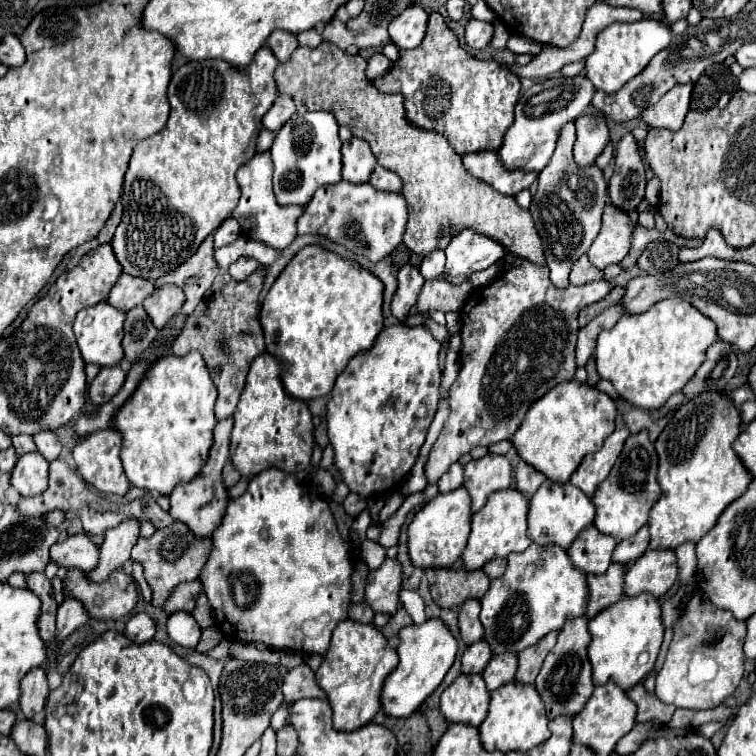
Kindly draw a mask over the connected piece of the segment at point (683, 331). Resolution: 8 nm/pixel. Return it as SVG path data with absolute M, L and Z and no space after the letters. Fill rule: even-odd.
M680 297L664 299L652 305L648 311L642 315L622 315L618 323L612 329L606 329L598 335L598 345L596 345L596 367L598 375L602 379L612 381L616 391L634 407L638 409L660 409L670 395L678 393L684 389L684 385L696 375L698 367L706 361L706 351L708 347L718 339L716 335L716 325L694 305L682 301Z

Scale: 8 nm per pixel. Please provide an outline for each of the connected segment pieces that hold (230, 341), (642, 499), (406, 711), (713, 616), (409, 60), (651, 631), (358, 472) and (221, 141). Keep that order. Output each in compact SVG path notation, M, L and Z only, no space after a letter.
M264 271L252 273L246 281L234 281L228 273L216 277L214 285L206 291L204 299L198 303L192 315L186 317L186 323L180 335L172 343L172 353L182 357L190 351L200 351L206 367L212 375L214 385L218 387L216 399L216 419L228 419L236 405L238 397L246 383L246 373L254 357L264 353L264 337L258 325L258 295L262 289Z
M640 431L636 435L630 435L624 443L624 449L620 457L616 459L610 475L598 485L592 503L596 507L594 527L600 533L606 533L614 537L616 541L624 541L638 533L642 525L648 521L648 513L654 507L654 503L660 497L660 487L656 481L658 471L658 455L654 445L648 439L648 431Z
M428 619L422 625L404 627L404 629L400 629L398 637L400 637L400 645L398 645L400 663L386 677L386 681L382 685L380 703L382 703L382 709L386 715L404 719L404 717L412 715L442 683L442 679L446 677L448 669L454 663L458 645L456 645L456 639L452 637L450 629L440 619Z
M694 593L674 623L674 639L656 677L656 697L682 709L714 709L722 705L744 673L744 637L744 621L738 621L730 611L714 607L706 593Z
M430 13L428 31L420 47L410 51L400 51L400 57L396 63L390 65L388 73L376 79L370 79L370 83L380 89L382 93L402 93L404 95L404 109L406 119L416 125L418 129L440 133L448 139L452 149L460 155L472 153L472 151L496 151L502 145L504 133L514 121L514 107L520 97L520 79L508 71L502 69L496 61L480 61L470 57L460 45L456 35L446 27L440 13Z
M642 593L638 597L622 597L622 601L606 607L602 613L598 613L598 617L590 619L588 631L592 635L588 645L592 681L596 685L604 685L612 679L620 689L626 691L650 673L658 657L664 635L660 601L650 593Z
M398 323L384 327L376 337L374 347L358 353L338 375L328 399L328 439L334 449L334 467L352 493L358 493L360 497L386 493L408 477L438 409L438 385L442 375L438 367L440 349L442 343L434 339L426 327L406 327Z
M268 45L258 49L252 63L246 69L234 69L222 59L210 61L186 61L180 65L168 85L170 117L166 127L154 137L140 141L130 159L130 167L124 177L124 215L114 239L110 241L122 271L142 279L158 279L174 271L188 261L202 241L228 219L238 205L240 187L236 183L236 171L254 157L256 139L262 129L262 117L278 97L274 83L274 69L278 59Z

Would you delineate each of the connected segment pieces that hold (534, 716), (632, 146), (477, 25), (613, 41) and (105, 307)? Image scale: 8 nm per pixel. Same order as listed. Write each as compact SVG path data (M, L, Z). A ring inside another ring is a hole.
M514 681L496 689L490 697L488 717L482 721L478 731L480 731L480 741L486 751L526 753L532 747L544 743L546 737L550 737L548 717L546 717L546 711L542 709L542 699L538 697L538 691L534 689L534 685L522 685Z
M626 133L616 147L616 167L610 177L610 203L622 211L640 205L646 189L646 167L632 133Z
M470 19L464 29L466 29L464 37L466 37L468 47L472 47L472 49L484 49L484 47L490 45L490 37L492 37L492 25L490 23Z
M640 19L636 23L612 23L598 33L596 49L586 57L586 77L594 83L596 89L606 93L616 93L622 89L632 77L636 77L650 59L666 49L672 41L672 31L654 19Z
M104 301L94 305L94 307L86 307L76 315L74 335L76 335L80 353L82 353L86 363L96 363L102 367L114 367L122 361L122 357L124 357L124 351L122 351L124 321L126 321L126 311L120 311L120 309L116 309Z

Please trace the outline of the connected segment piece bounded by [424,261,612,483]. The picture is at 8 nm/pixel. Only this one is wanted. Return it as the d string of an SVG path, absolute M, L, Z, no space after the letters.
M522 261L522 265L500 273L490 285L474 289L470 301L460 311L460 373L450 387L450 415L428 455L424 473L430 483L438 481L452 463L456 463L464 453L470 453L476 445L488 447L496 441L510 439L524 421L528 407L534 403L534 395L540 399L558 383L574 379L574 349L580 329L578 311L604 299L610 291L612 283L606 279L590 281L580 287L568 285L566 289L556 289L548 277L548 267L538 267L530 261Z

